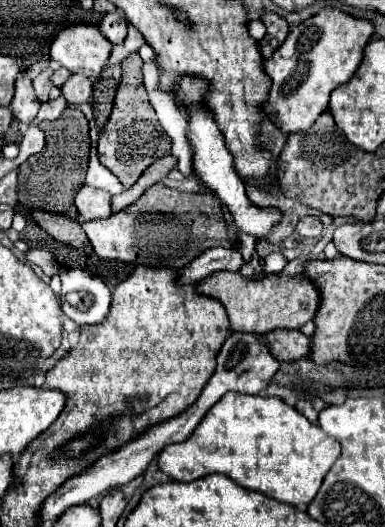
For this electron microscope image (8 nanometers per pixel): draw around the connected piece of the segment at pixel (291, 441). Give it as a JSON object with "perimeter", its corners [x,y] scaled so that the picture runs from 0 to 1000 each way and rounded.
{"perimeter":[[[582,748],[577,759],[566,759],[540,778],[540,786],[525,793],[525,801],[488,835],[468,843],[442,843],[416,858],[410,884],[426,899],[462,915],[504,915],[540,899],[587,899],[613,918],[649,930],[670,930],[722,953],[748,953],[758,960],[800,960],[826,937],[831,918],[857,884],[873,877],[878,861],[883,843],[862,827],[836,820],[826,805],[800,801],[764,770],[748,770],[738,759],[686,755],[675,748]]]}

